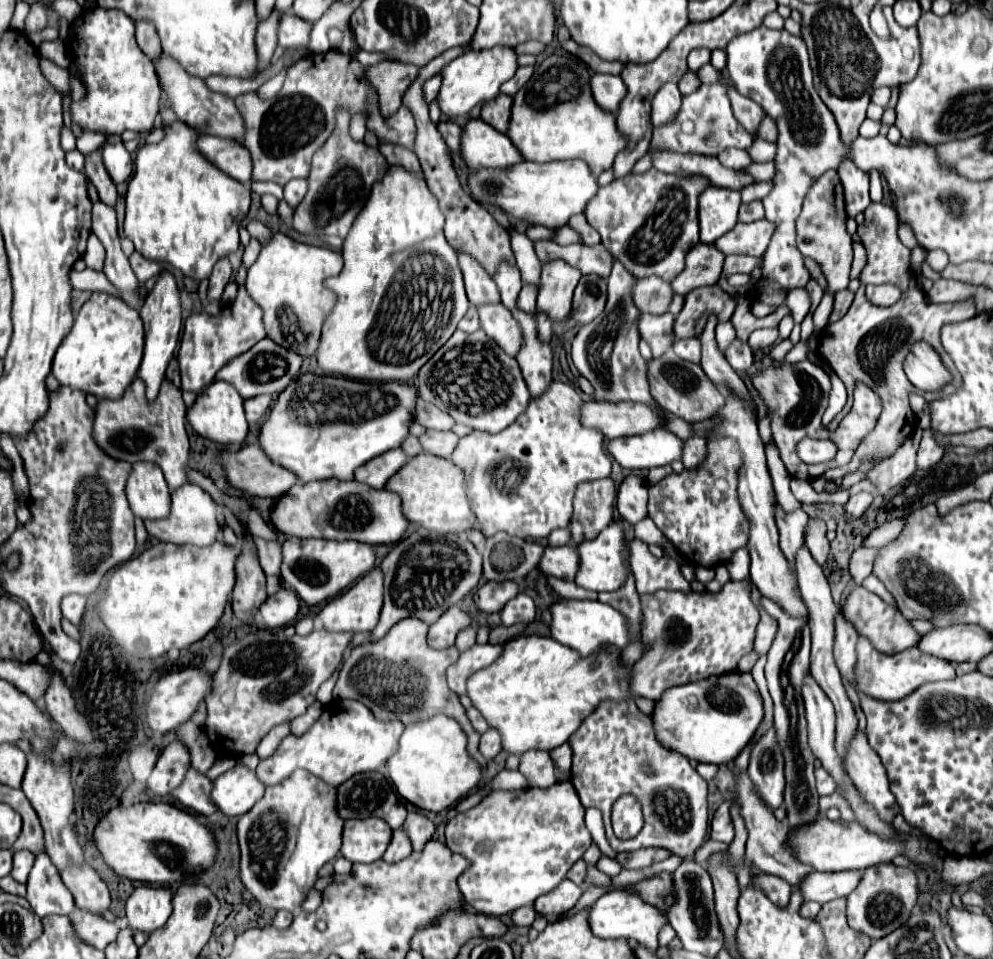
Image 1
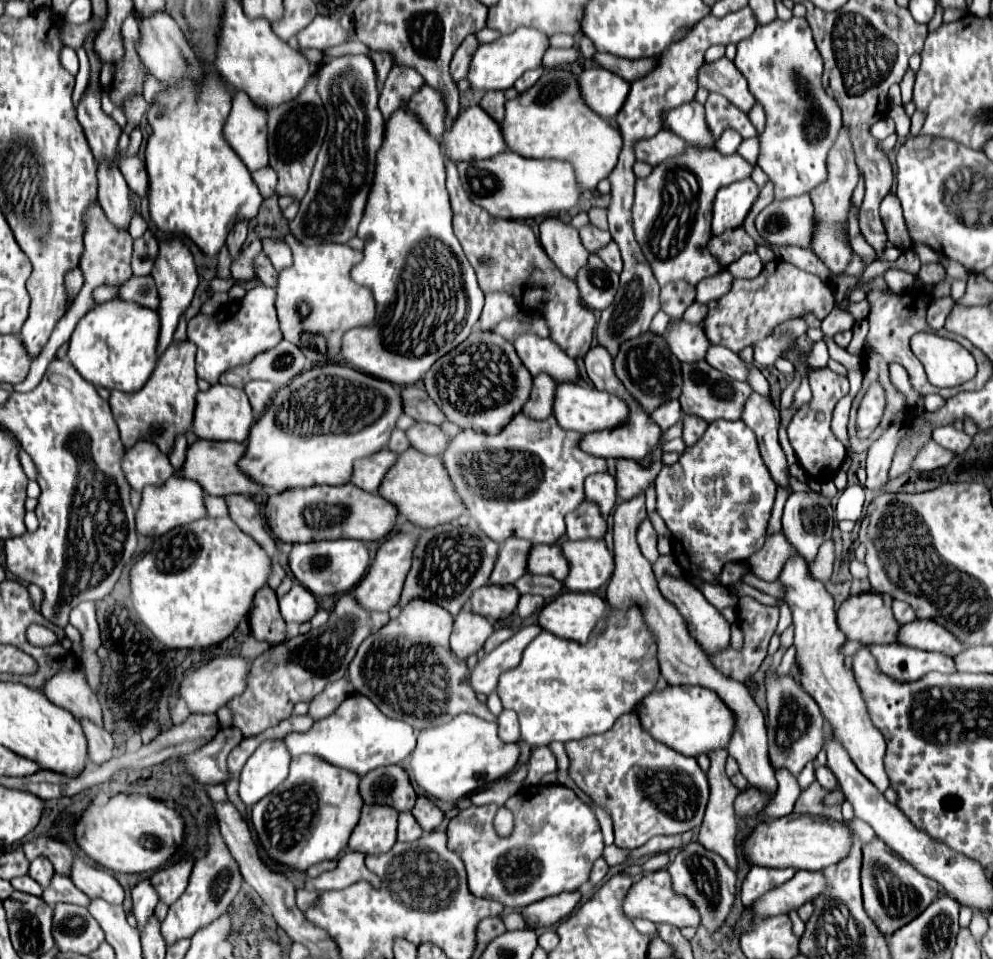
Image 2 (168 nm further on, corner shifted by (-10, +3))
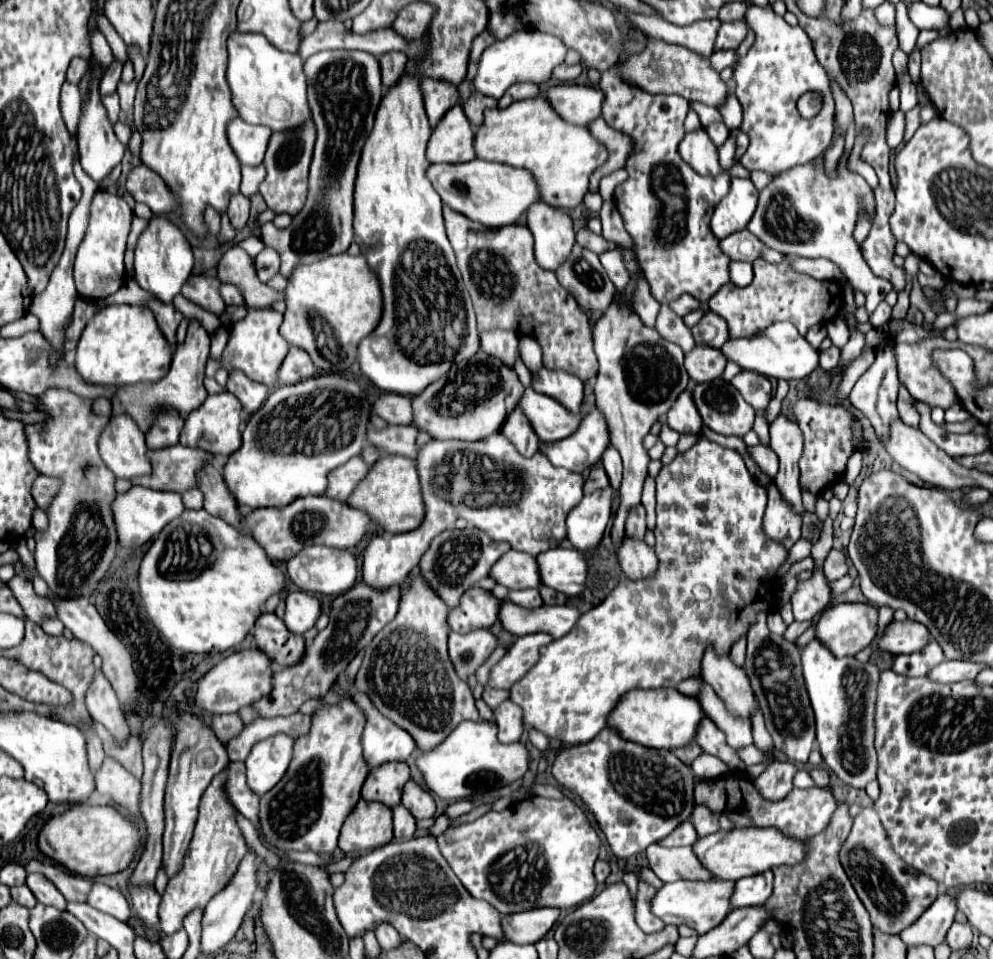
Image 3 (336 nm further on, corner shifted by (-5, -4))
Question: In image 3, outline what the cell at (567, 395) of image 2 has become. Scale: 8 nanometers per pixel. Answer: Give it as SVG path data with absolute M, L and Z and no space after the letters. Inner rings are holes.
M533 388L525 390L519 406L525 410L525 416L543 442L557 442L567 438L579 428L583 420L583 412L575 414L555 398L539 394Z

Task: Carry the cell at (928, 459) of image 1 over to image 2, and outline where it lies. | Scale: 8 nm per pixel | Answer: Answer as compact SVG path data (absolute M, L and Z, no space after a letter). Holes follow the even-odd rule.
M940 427L940 429L934 431L934 441L936 441L938 445L942 445L944 449L962 453L962 451L966 451L966 447L970 447L972 437L966 435L964 431L954 429L954 427Z

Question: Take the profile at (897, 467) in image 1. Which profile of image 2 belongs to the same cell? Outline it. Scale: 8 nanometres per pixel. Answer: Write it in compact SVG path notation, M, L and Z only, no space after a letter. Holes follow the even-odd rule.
M930 441L914 459L912 469L920 469L920 471L932 471L932 469L940 469L946 467L958 453L954 451L946 451L944 447L940 447L938 443Z

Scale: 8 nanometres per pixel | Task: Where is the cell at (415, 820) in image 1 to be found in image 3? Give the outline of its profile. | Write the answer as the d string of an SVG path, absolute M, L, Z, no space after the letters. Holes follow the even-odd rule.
M413 780L407 782L401 802L413 814L415 820L425 820L425 818L433 818L435 816L433 796L427 790L423 790L421 786L417 786Z

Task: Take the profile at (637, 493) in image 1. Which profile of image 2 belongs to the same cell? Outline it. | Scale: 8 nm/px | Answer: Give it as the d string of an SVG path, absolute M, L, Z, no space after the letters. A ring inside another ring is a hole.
M660 457L650 469L638 467L632 459L616 459L616 495L620 499L632 499L634 495L646 491L648 483L660 473L660 467L663 467Z

